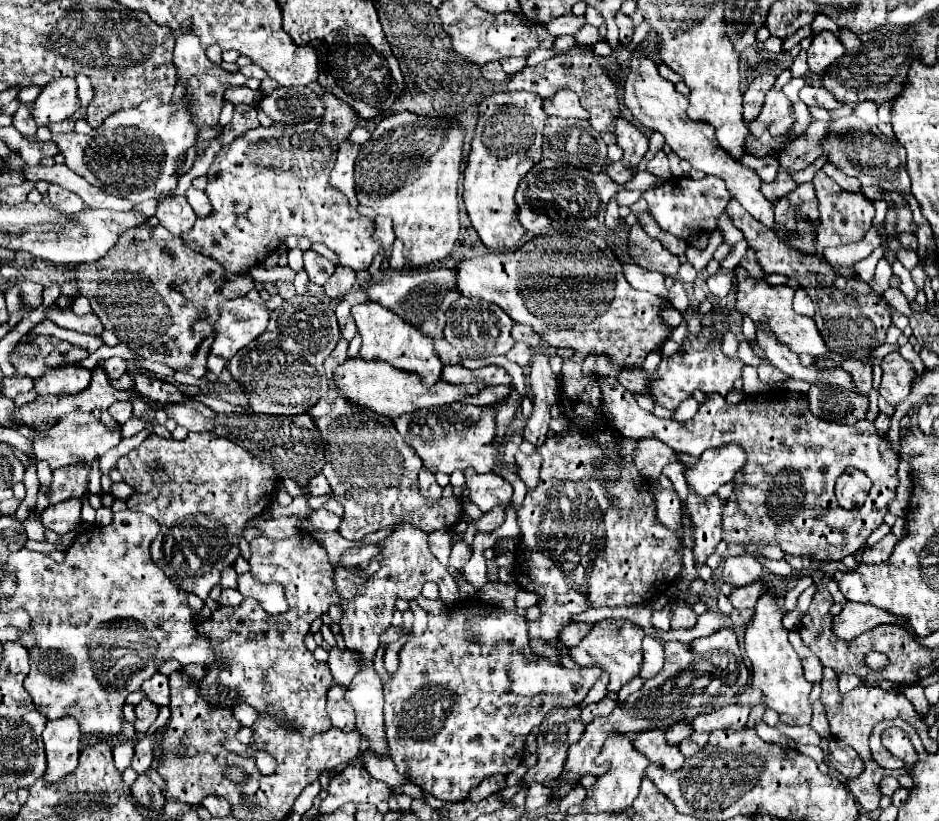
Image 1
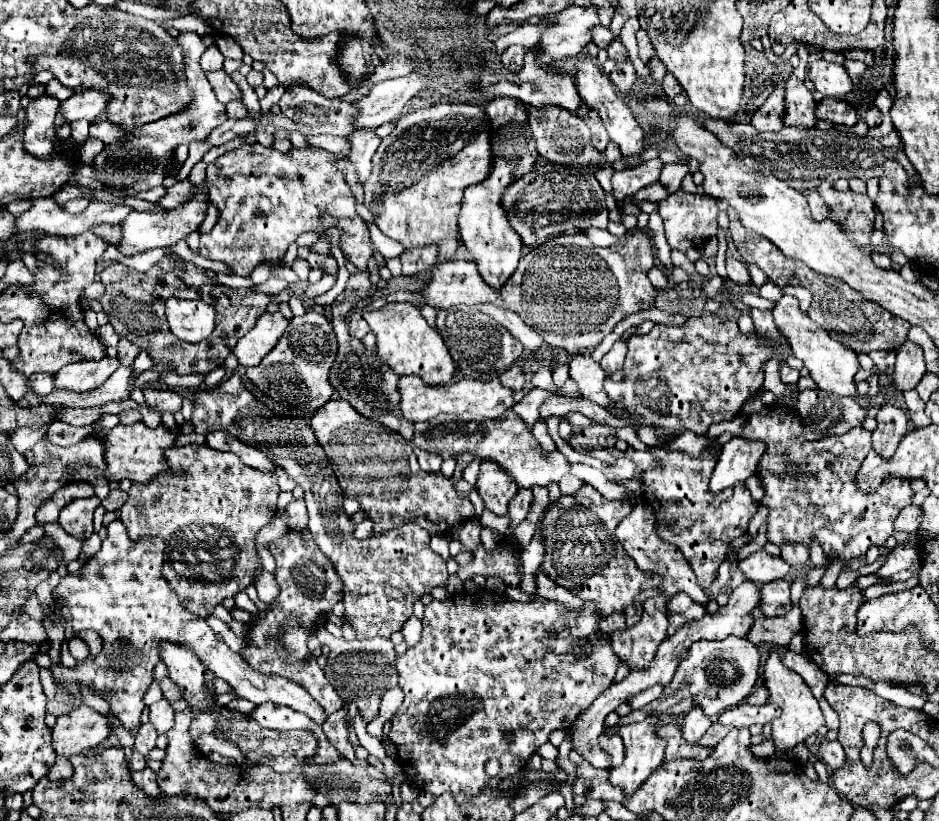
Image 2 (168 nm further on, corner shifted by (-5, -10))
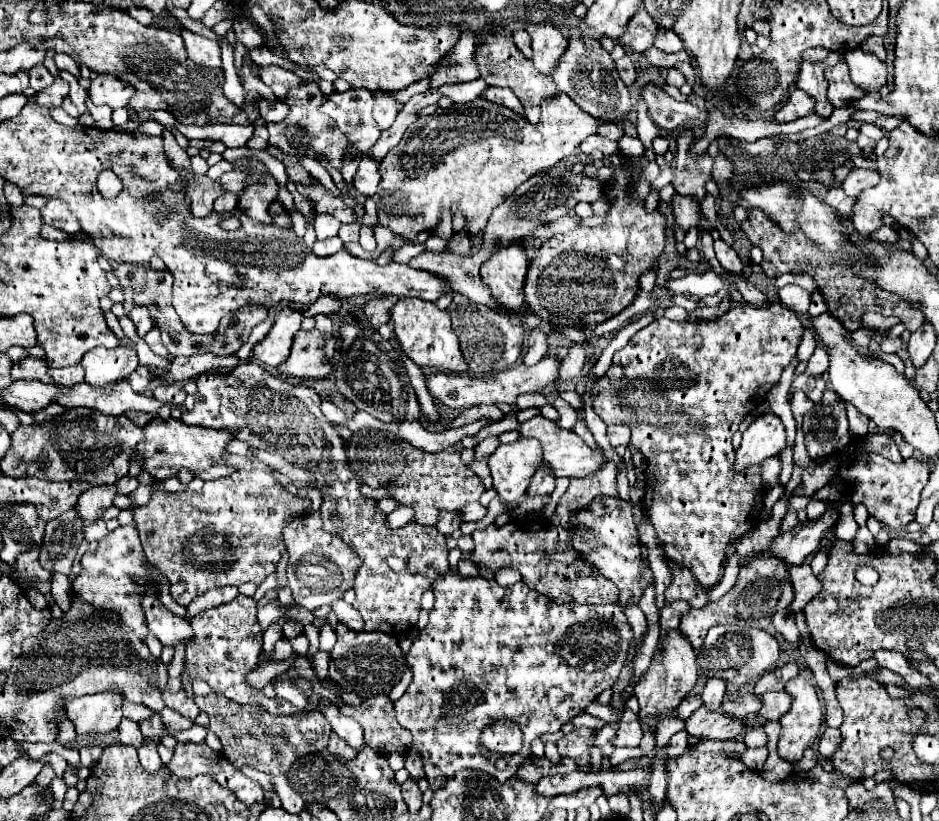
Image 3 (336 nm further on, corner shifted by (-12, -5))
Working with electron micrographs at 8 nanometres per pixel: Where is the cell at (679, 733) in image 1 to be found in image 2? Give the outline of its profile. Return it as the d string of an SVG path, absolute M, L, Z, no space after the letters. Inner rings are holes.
M694 707L682 723L682 739L686 743L698 743L700 737L706 733L706 729L712 725L712 719L702 713L700 707Z

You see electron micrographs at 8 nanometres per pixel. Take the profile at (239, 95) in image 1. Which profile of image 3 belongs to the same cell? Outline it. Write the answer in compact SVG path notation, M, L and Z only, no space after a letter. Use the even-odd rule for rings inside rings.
M181 30L181 36L185 40L187 54L191 56L193 62L201 66L211 66L211 68L221 66L221 48L217 40L203 38L199 34L193 34L191 30Z

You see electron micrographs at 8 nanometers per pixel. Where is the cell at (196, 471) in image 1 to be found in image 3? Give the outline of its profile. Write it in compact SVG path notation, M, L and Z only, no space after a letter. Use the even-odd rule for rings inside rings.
M231 456L227 462L239 468L233 476L205 482L199 492L155 492L149 504L133 510L143 552L149 564L169 578L169 592L181 606L213 588L215 578L219 586L225 580L237 582L239 570L247 570L247 582L261 584L287 552L283 542L287 518L311 512L311 500L289 494L271 476L269 466L241 456Z

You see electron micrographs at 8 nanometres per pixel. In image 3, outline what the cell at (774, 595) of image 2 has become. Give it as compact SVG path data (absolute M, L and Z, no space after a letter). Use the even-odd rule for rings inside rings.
M811 564L791 566L791 582L795 586L795 602L791 602L789 612L803 610L809 600L813 600L821 592L821 580L813 574Z

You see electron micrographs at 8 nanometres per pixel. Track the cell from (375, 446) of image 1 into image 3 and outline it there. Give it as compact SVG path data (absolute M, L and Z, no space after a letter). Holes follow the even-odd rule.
M355 434L347 448L347 460L361 478L371 488L389 486L389 494L395 496L403 506L415 510L415 522L423 526L433 526L441 512L459 510L469 500L479 500L485 492L481 478L471 472L461 460L463 444L457 442L439 452L423 452L407 442L385 434Z

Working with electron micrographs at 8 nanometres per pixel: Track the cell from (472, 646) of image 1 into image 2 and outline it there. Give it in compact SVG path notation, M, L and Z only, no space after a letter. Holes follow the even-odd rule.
M458 593L450 599L444 601L432 601L430 605L426 605L424 617L422 617L422 639L414 646L409 647L407 651L396 658L396 669L398 669L398 685L404 691L404 703L402 707L394 713L392 717L392 731L388 733L388 739L396 745L398 749L398 761L402 765L402 771L406 775L406 779L410 781L410 785L414 785L418 791L428 791L432 795L442 795L446 791L450 791L456 799L466 797L466 801L478 797L482 791L486 789L496 789L500 783L500 777L512 777L516 773L520 773L530 755L536 753L536 749L540 745L544 745L548 741L548 735L554 729L568 729L572 719L576 719L576 715L584 709L590 707L592 699L596 699L606 687L612 685L612 679L616 675L618 669L618 659L612 651L612 647L608 647L608 635L600 633L598 629L598 621L600 617L592 615L592 603L586 603L584 607L584 615L576 617L570 615L566 621L560 617L562 605L554 603L554 601L546 601L542 597L534 597L532 603L520 603L514 601L506 595L496 595L496 593L488 593L488 595L472 595L472 593ZM496 757L502 763L502 773L498 777L488 777L484 763L488 759Z

